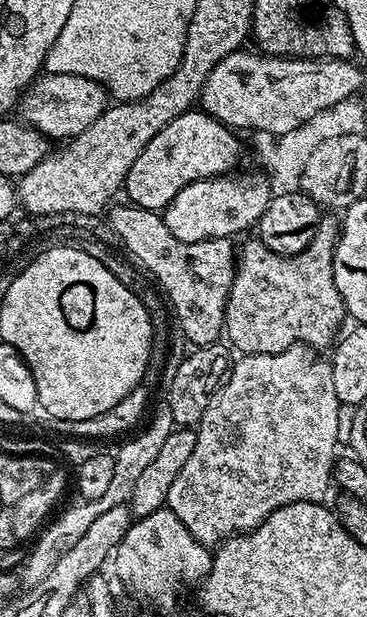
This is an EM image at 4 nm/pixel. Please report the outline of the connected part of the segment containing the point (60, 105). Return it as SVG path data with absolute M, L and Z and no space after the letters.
M44 72L33 79L28 89L21 94L18 114L20 110L19 117L49 140L71 140L86 132L86 128L90 128L90 124L94 124L94 120L98 120L98 116L102 116L109 105L109 91L101 83L84 76Z

